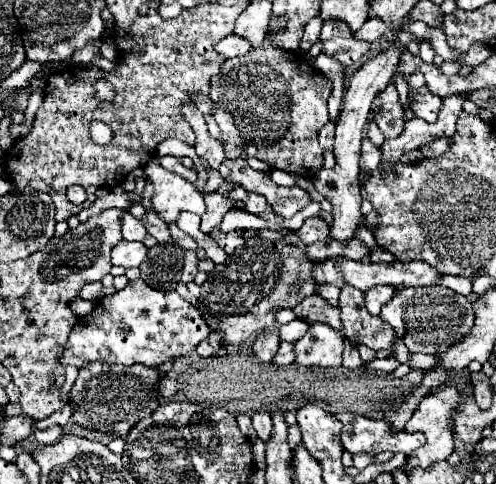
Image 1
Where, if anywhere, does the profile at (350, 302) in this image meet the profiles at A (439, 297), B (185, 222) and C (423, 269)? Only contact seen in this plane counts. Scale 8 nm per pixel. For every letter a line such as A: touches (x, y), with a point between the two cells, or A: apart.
A: touches (389, 324)
B: apart
C: touches (352, 287)

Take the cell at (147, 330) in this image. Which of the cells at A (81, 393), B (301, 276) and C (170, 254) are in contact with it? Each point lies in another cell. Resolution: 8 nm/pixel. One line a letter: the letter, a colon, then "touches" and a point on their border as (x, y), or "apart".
A: touches (118, 363)
B: touches (203, 318)
C: touches (153, 287)

